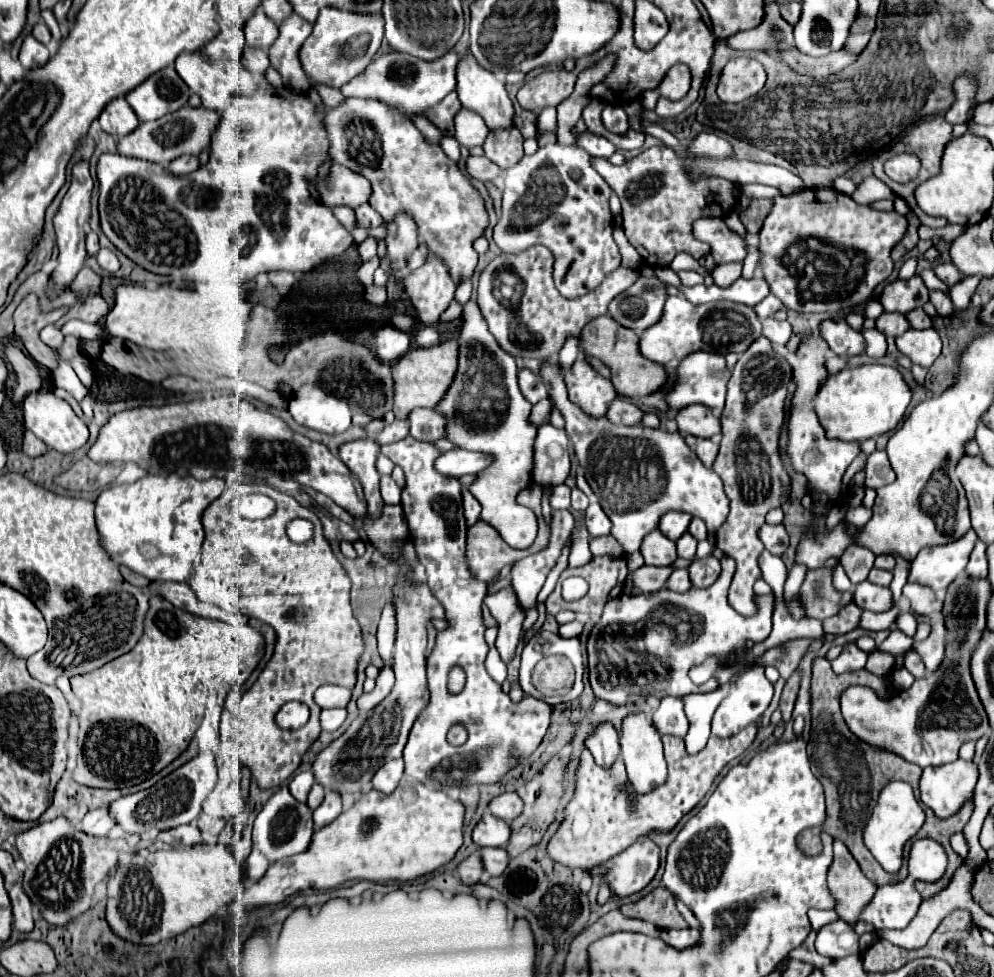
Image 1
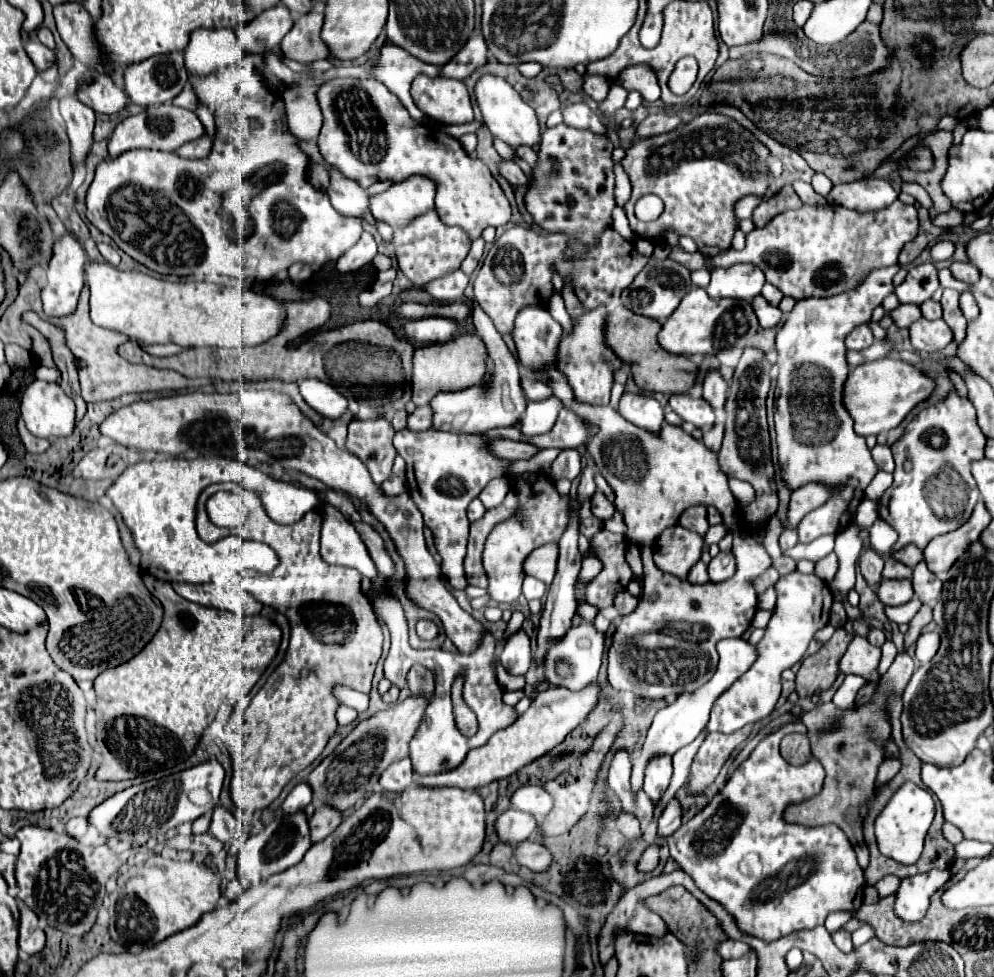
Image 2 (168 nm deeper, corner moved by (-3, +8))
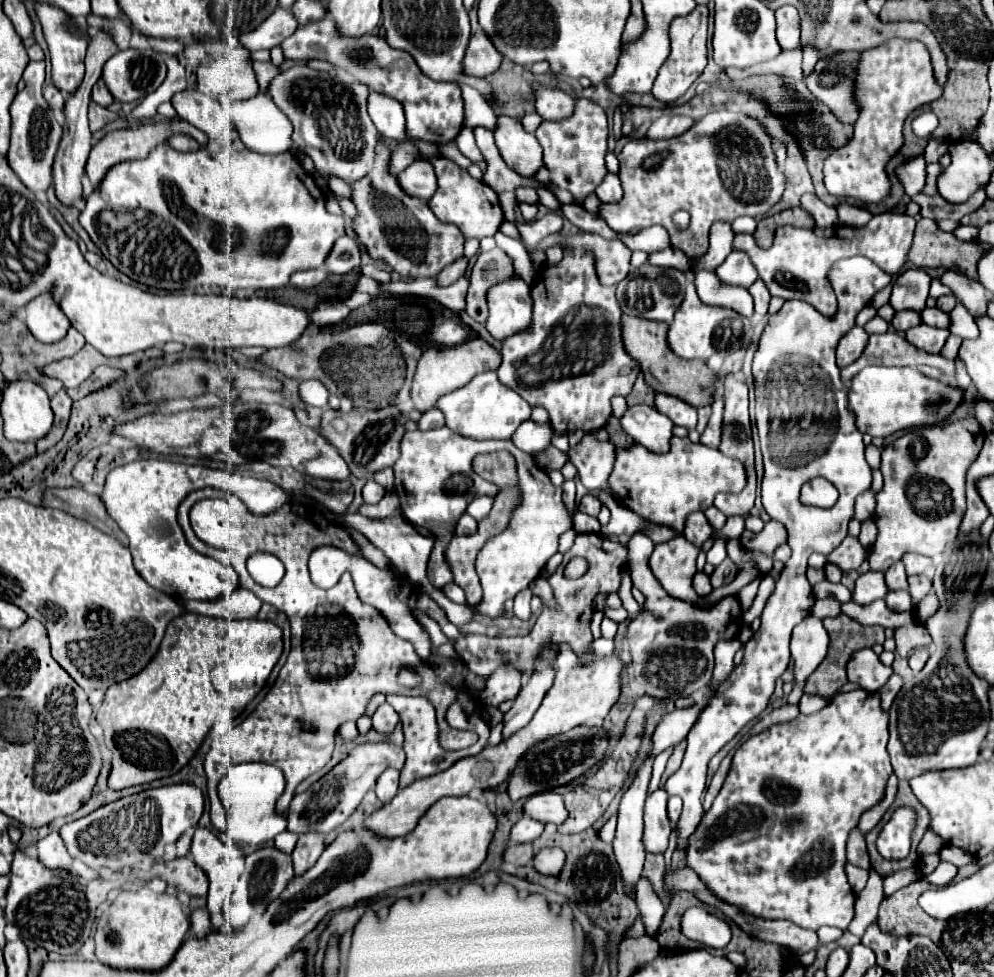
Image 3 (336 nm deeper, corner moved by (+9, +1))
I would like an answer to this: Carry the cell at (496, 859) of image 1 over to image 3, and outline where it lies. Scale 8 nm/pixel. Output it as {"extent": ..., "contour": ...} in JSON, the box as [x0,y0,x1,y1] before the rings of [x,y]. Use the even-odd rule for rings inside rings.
{"extent":[533,847,565,875],"contour":[[[557,847],[539,849],[533,857],[533,869],[541,875],[557,875],[565,863],[565,853]]]}

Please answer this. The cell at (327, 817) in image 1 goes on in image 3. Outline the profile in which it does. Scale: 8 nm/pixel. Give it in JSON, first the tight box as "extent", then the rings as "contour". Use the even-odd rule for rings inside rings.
{"extent":[291,833,325,875],"contour":[[[303,833],[291,853],[295,873],[301,875],[301,871],[307,871],[323,849],[325,849],[325,837],[321,833]]]}

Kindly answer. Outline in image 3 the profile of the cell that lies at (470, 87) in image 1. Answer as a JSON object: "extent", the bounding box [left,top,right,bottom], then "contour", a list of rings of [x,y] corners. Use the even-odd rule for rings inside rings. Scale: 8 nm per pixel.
{"extent":[493,115,543,177],"contour":[[[499,115],[493,137],[503,161],[519,175],[531,177],[543,165],[541,145],[537,143],[535,135],[527,133],[517,119]]]}

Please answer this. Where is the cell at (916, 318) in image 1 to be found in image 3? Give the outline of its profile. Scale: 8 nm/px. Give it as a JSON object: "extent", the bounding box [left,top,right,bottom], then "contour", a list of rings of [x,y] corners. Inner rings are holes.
{"extent":[921,307,949,327],"contour":[[[925,307],[925,309],[921,311],[921,321],[923,321],[925,325],[931,325],[931,327],[949,327],[949,315],[943,313],[943,311],[937,309],[937,307],[933,307],[933,309]]]}

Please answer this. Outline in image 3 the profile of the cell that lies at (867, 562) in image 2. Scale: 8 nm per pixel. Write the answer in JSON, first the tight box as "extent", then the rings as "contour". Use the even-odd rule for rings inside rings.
{"extent":[853,573,887,605],"contour":[[[867,573],[857,579],[855,591],[853,591],[853,601],[857,605],[869,605],[871,601],[883,599],[885,595],[887,595],[887,587],[885,587],[883,573]]]}

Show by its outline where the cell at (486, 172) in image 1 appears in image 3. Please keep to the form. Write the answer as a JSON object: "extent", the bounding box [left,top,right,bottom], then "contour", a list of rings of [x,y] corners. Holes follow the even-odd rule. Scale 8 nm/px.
{"extent":[515,187,537,203],"contour":[[[517,187],[515,189],[515,197],[517,201],[525,201],[525,203],[537,203],[537,193],[531,187]]]}

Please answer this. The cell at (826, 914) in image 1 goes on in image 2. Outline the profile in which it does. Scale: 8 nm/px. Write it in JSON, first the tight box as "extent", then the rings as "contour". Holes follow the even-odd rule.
{"extent":[825,912,851,932],"contour":[[[833,912],[833,914],[829,914],[827,920],[825,920],[825,928],[827,928],[829,932],[835,932],[837,928],[843,928],[849,920],[851,920],[851,912]]]}

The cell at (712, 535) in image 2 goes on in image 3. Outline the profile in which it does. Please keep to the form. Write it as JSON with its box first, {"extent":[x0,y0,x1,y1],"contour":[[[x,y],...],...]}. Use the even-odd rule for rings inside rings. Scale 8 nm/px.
{"extent":[713,517,745,539],"contour":[[[727,517],[727,523],[719,529],[719,531],[715,531],[715,535],[713,535],[713,539],[731,539],[731,537],[739,537],[741,533],[745,531],[745,525],[743,525],[743,517]]]}

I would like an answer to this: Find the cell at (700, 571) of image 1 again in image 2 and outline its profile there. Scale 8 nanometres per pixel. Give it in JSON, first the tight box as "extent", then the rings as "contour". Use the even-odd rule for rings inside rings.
{"extent":[709,554,735,582],"contour":[[[719,554],[709,562],[709,576],[713,582],[721,582],[727,580],[735,574],[735,560],[733,554]]]}

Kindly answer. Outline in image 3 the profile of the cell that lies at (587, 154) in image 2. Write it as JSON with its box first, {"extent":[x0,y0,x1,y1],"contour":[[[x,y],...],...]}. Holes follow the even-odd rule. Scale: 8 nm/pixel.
{"extent":[535,99,607,205],"contour":[[[579,99],[575,111],[563,121],[543,121],[535,131],[537,141],[543,147],[543,163],[551,171],[551,181],[567,189],[575,205],[583,205],[585,197],[595,191],[595,187],[605,177],[605,153],[607,153],[607,117],[605,111],[587,99]]]}

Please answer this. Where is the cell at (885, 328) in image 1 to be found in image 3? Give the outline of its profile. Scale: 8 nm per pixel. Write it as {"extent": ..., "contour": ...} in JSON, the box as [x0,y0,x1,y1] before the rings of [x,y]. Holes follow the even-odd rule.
{"extent":[891,311,921,333],"contour":[[[899,311],[895,313],[895,317],[891,319],[891,327],[897,331],[897,333],[903,333],[911,327],[917,327],[921,323],[921,317],[917,311]]]}

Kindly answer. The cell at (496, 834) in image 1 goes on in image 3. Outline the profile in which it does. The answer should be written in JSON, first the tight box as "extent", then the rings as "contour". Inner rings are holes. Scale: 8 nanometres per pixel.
{"extent":[509,817,543,845],"contour":[[[521,817],[511,833],[509,833],[509,845],[519,845],[519,843],[531,843],[533,839],[537,839],[541,833],[543,833],[543,823],[535,821],[535,819],[529,819],[529,817]]]}

